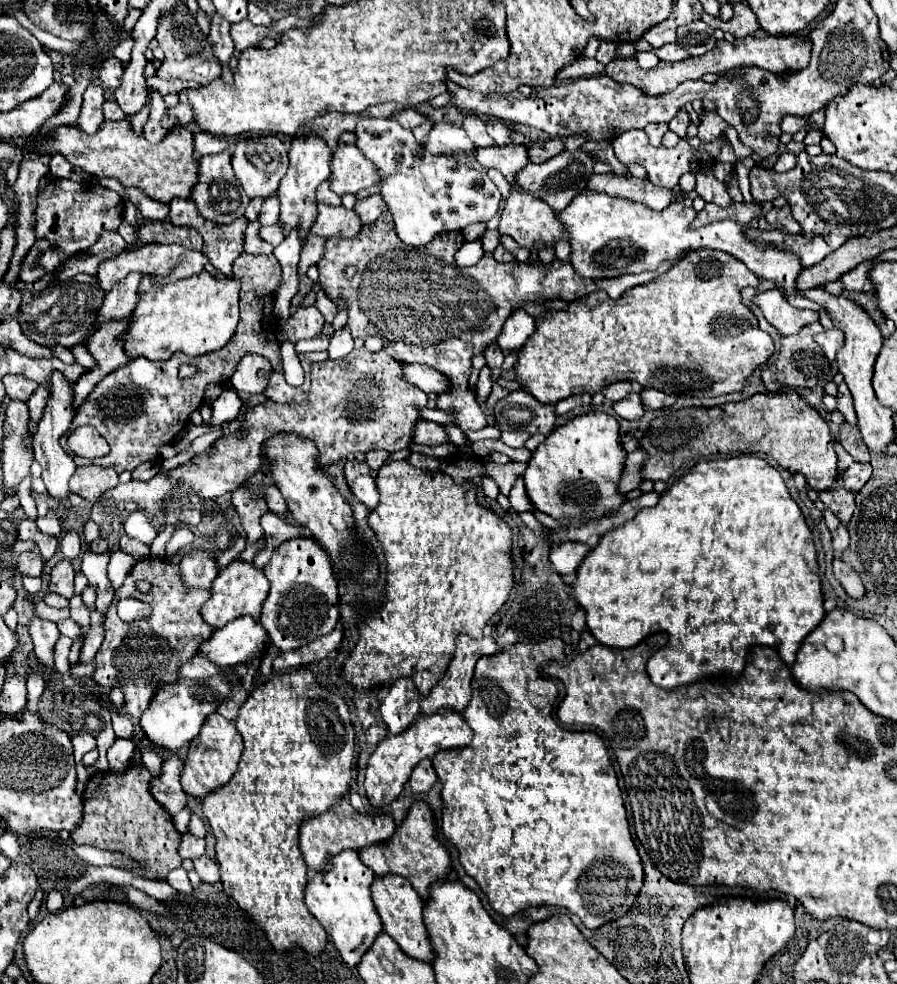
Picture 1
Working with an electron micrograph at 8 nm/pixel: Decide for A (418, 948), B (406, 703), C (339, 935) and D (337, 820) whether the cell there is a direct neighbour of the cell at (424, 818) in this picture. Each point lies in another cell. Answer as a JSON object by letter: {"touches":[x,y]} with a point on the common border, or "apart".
{"A":{"touches":[407,879]},"B":"apart","C":{"touches":[365,863]},"D":{"touches":[379,842]}}

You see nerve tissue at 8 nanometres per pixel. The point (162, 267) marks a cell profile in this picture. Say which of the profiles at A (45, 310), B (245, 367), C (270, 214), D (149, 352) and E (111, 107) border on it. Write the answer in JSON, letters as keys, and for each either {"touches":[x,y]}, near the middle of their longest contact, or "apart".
{"A":{"touches":[99,284]},"B":"apart","C":"apart","D":{"touches":[174,281]},"E":"apart"}

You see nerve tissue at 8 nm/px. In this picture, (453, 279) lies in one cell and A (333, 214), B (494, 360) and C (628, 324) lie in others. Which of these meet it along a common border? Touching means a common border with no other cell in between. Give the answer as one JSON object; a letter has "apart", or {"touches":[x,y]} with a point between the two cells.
{"A":{"touches":[346,237]},"B":{"touches":[488,347]},"C":{"touches":[594,291]}}

